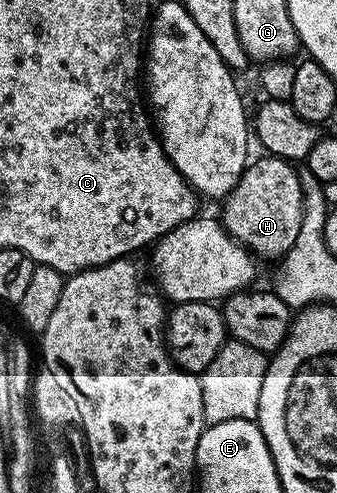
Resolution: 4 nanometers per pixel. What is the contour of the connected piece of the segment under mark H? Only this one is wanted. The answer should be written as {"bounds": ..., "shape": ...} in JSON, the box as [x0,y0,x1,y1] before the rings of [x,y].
{"bounds":[220,154,302,261],"shape":[[[267,154],[261,158],[246,167],[237,185],[225,197],[220,222],[237,243],[259,260],[278,261],[296,245],[296,237],[300,237],[302,181],[299,172],[294,172],[295,164],[291,160]]]}

